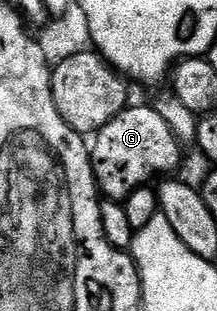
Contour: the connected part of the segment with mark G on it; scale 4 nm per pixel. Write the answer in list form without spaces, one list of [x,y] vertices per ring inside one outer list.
[[[130,104],[107,127],[98,131],[95,149],[91,153],[93,174],[98,190],[110,201],[124,202],[126,197],[142,188],[156,173],[169,175],[181,161],[181,145],[169,126],[169,121],[149,105]]]

